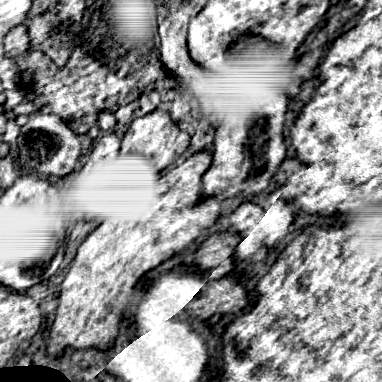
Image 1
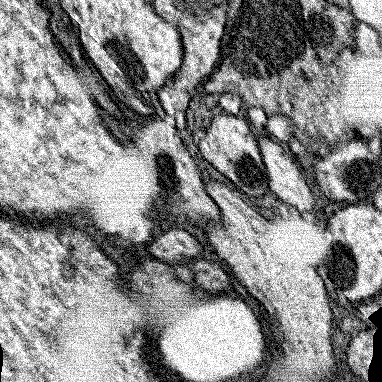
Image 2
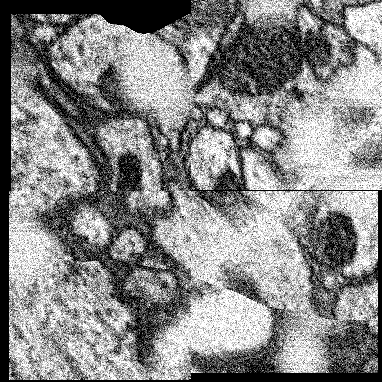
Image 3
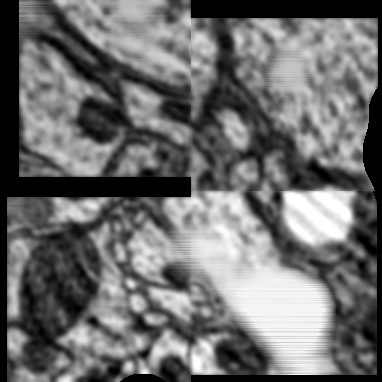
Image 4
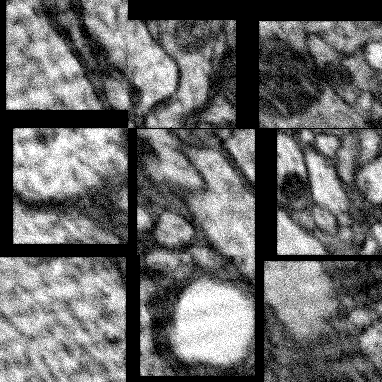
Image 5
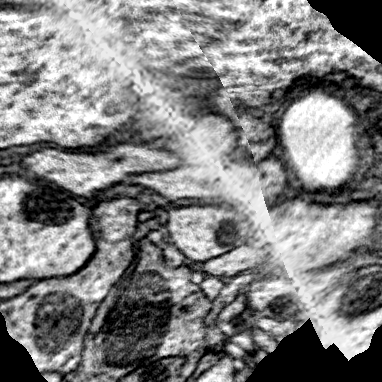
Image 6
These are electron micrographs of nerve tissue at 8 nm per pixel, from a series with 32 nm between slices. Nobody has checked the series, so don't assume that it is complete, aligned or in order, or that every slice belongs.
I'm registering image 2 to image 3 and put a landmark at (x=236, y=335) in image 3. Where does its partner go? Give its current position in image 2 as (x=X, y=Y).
(x=227, y=359)

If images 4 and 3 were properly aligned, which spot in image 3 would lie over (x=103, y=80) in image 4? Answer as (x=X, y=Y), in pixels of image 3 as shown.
(x=87, y=107)

